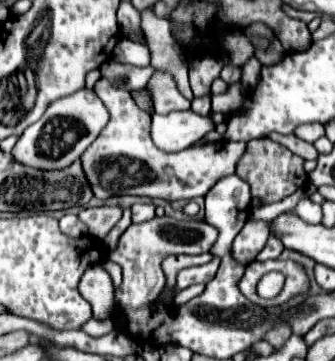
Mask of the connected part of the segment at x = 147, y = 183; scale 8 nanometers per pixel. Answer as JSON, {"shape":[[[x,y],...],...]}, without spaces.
{"shape":[[[100,79],[94,87],[110,111],[110,121],[98,135],[98,139],[82,153],[82,169],[88,177],[88,185],[96,199],[108,199],[114,195],[138,195],[150,199],[178,201],[204,197],[222,177],[236,171],[236,163],[246,151],[246,143],[218,141],[204,147],[190,147],[180,153],[166,153],[152,143],[150,137],[150,115],[142,111],[128,91],[120,91],[108,81]]]}

